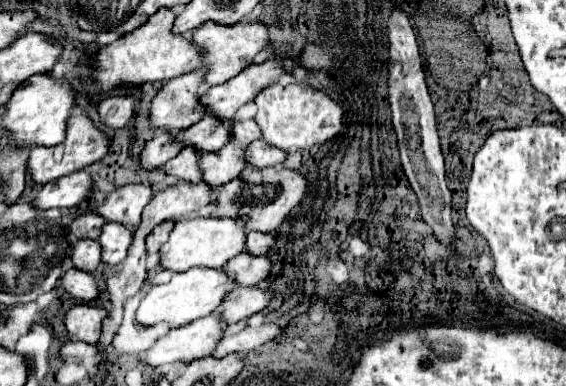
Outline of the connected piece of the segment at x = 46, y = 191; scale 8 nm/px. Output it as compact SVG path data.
M79 170L79 174L69 174L67 178L59 178L59 182L43 184L33 200L33 206L37 210L77 206L87 200L91 186L93 182L87 170Z

